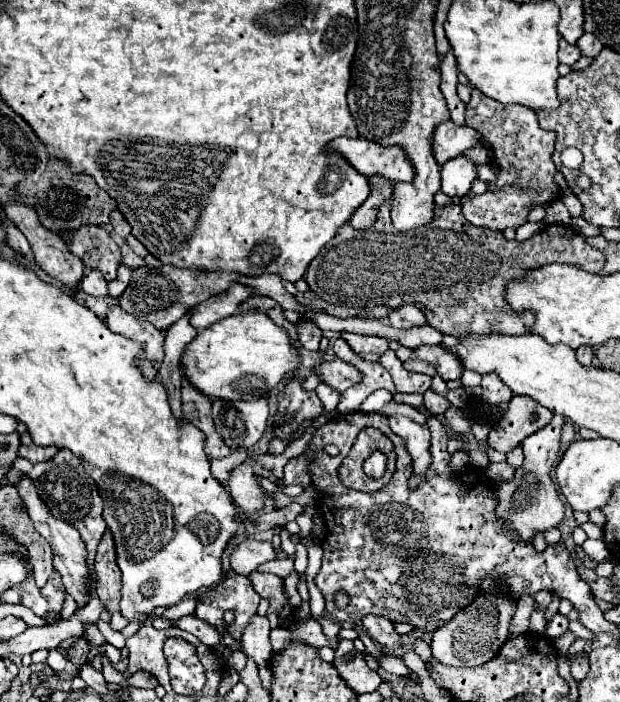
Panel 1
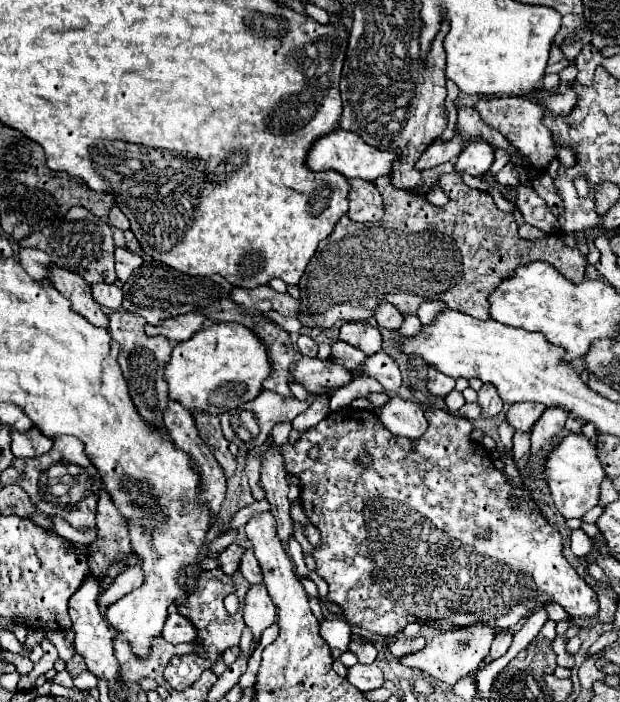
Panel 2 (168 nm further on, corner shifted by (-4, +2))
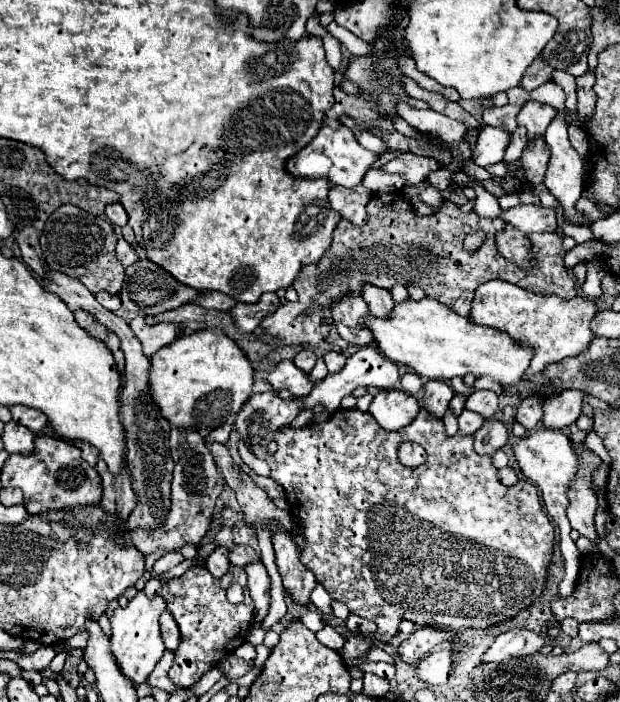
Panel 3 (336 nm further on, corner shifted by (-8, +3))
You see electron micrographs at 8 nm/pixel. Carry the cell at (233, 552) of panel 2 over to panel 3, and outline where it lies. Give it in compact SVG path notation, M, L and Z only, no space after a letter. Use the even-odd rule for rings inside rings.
M216 548L208 558L206 558L206 570L214 576L214 578L222 578L228 570L230 562L228 562L228 548Z

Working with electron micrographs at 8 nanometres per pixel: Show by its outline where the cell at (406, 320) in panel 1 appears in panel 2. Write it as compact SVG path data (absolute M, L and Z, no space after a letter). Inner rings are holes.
M386 303L382 307L378 307L374 317L376 317L378 325L384 327L384 329L400 329L400 325L404 321L404 315L396 307L390 307Z

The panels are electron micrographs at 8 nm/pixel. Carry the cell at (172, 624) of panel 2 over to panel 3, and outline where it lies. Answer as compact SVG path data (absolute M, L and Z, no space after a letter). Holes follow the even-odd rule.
M164 612L160 616L160 634L162 634L162 642L164 642L166 650L174 650L178 646L180 634L178 634L178 626L170 612Z

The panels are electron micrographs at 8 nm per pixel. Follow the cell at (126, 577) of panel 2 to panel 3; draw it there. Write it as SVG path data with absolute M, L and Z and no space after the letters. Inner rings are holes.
M168 552L168 554L164 554L164 556L154 564L154 578L156 578L158 574L162 574L164 570L170 570L170 568L178 566L182 560L184 560L184 556L182 556L180 552Z

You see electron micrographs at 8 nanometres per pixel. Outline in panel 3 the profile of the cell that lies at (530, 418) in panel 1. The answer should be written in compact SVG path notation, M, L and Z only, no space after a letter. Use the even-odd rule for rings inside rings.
M526 396L518 410L516 410L516 420L526 428L526 430L534 430L540 420L542 420L542 398L536 396Z

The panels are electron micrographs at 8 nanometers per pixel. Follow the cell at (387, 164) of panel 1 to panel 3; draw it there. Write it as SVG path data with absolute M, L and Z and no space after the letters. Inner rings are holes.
M324 118L318 136L314 136L310 144L306 144L298 154L294 154L286 162L286 172L292 174L294 178L326 178L332 184L354 188L362 182L364 174L374 162L376 162L376 154L362 148L350 128L342 126L338 120Z

